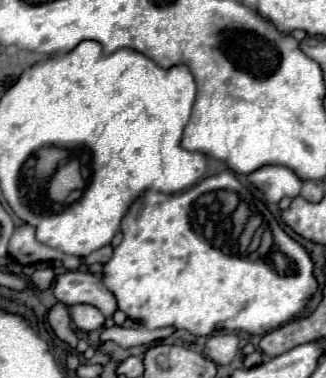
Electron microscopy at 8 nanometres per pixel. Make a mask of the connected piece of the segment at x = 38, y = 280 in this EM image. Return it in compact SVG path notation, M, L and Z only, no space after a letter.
M42 266L42 268L38 268L38 270L30 276L32 284L34 284L38 290L48 290L48 288L52 286L54 278L56 278L56 274L54 274L54 270L52 270L50 266Z

